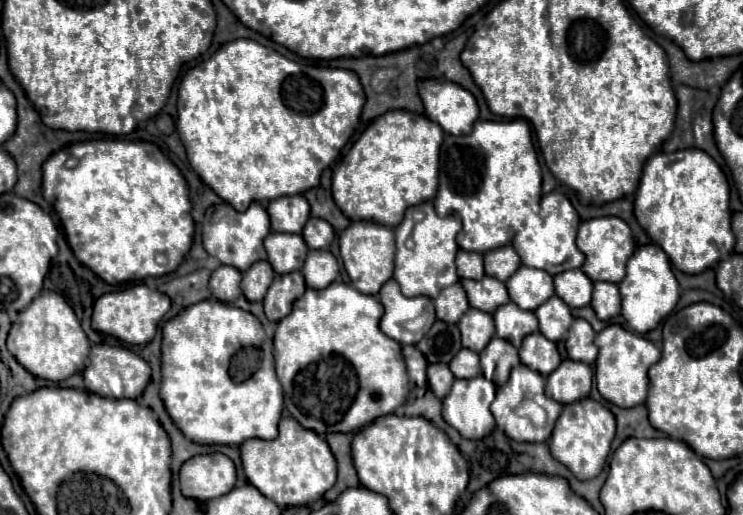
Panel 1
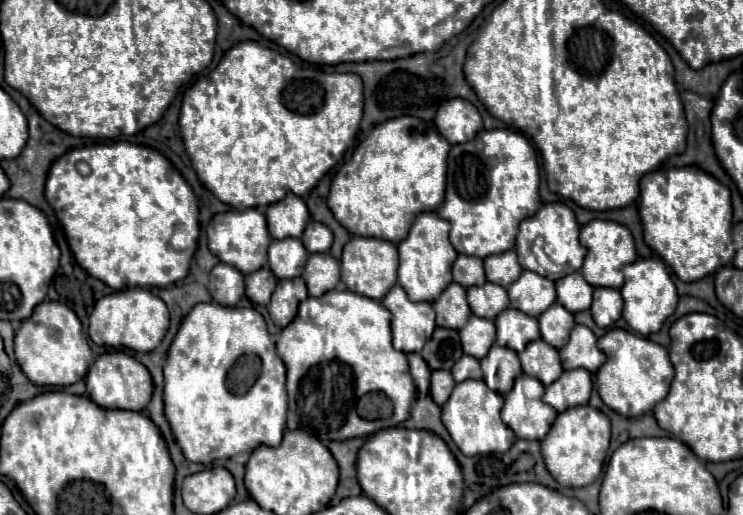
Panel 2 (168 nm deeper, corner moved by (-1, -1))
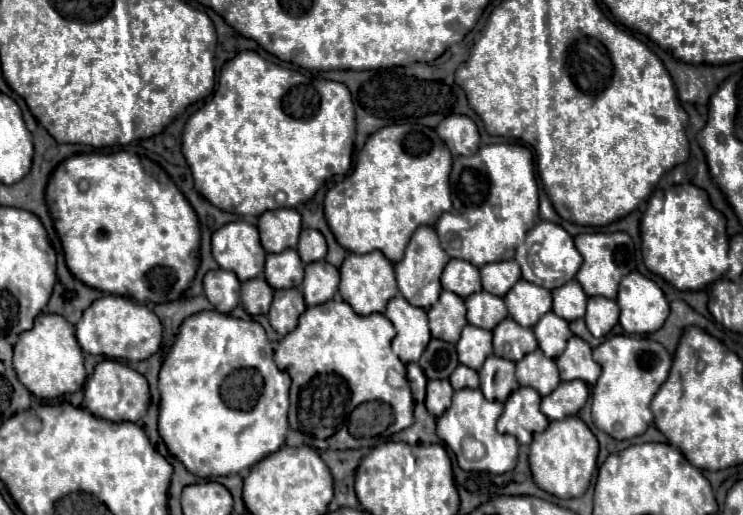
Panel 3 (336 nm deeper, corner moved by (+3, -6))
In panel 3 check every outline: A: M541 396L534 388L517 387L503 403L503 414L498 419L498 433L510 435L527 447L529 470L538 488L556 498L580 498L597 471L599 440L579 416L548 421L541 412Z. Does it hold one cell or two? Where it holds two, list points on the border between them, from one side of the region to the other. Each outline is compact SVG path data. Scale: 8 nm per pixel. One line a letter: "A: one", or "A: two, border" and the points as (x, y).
A: two, border (549, 421), (544, 429), (537, 432), (526, 446)

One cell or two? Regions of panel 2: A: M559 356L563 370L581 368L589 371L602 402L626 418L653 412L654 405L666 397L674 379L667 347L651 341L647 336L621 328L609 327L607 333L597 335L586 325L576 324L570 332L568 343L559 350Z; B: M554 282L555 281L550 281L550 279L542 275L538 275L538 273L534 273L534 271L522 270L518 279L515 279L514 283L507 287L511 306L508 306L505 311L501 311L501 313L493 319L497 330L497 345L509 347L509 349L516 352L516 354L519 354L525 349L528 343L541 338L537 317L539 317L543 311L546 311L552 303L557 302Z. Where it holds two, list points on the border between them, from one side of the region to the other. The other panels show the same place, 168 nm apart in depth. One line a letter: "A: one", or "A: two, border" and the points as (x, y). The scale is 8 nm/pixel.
A: two, border (598, 335), (596, 346), (605, 356), (605, 359), (593, 375)
B: two, border (511, 306), (524, 312), (536, 318)

